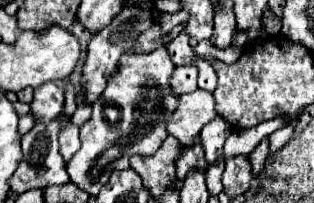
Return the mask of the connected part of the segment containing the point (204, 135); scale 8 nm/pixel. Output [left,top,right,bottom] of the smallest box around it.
[200,116,232,164]

